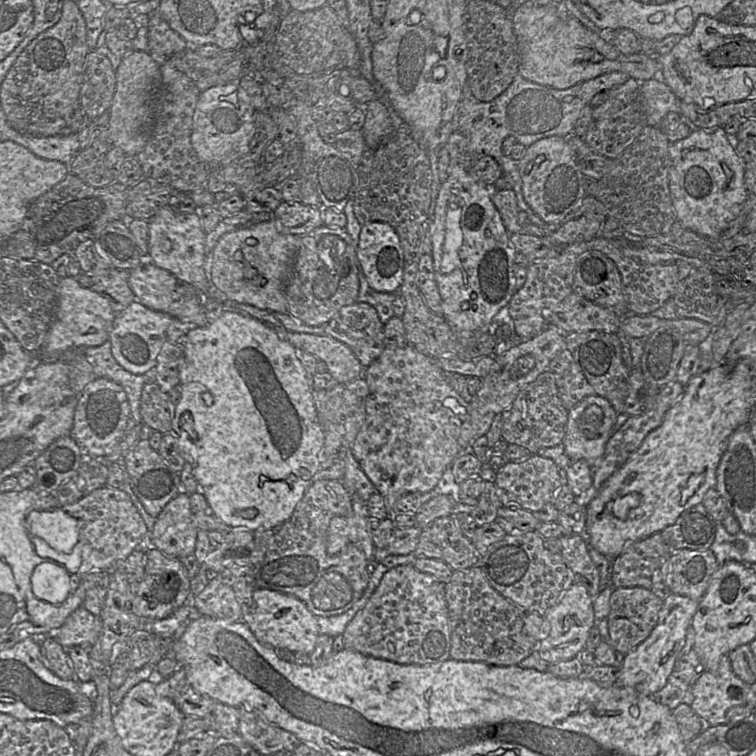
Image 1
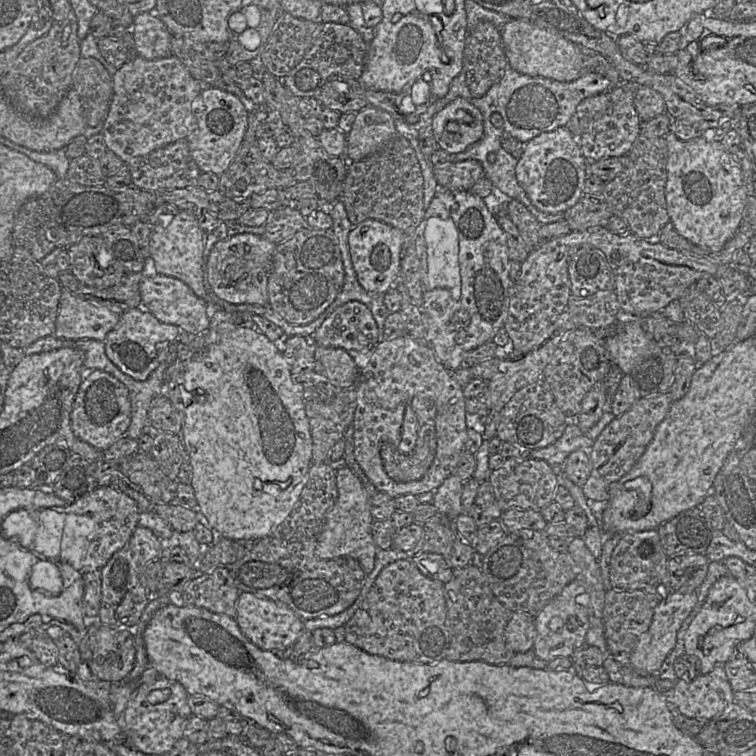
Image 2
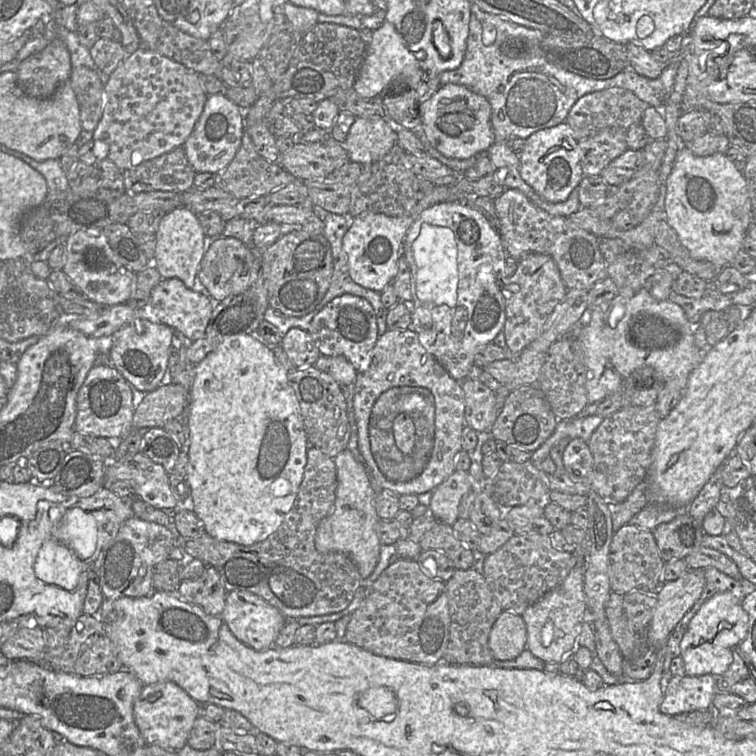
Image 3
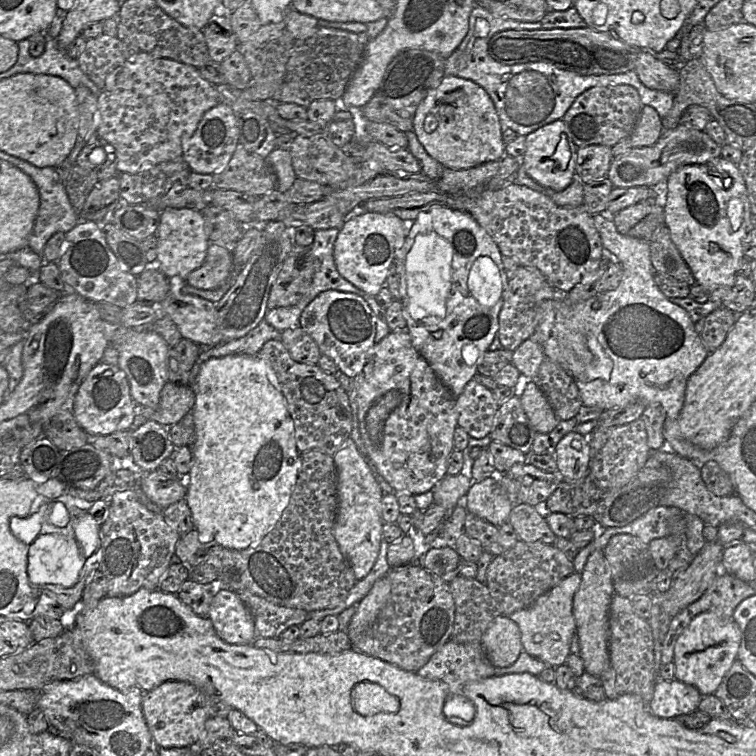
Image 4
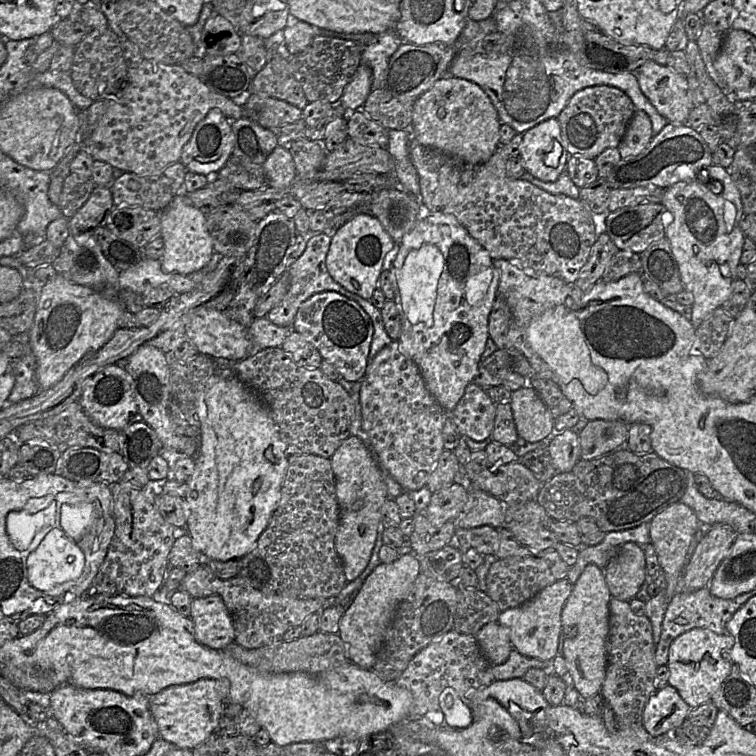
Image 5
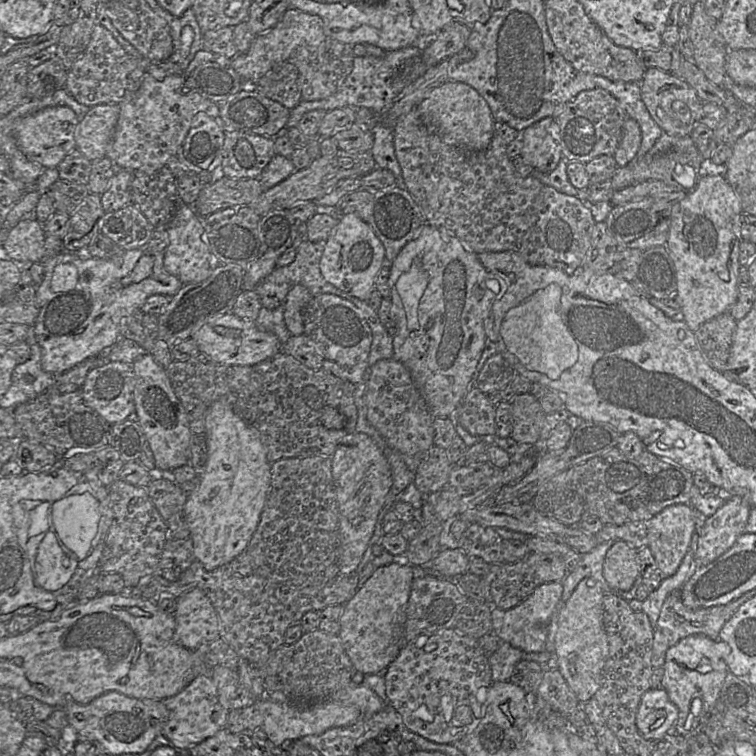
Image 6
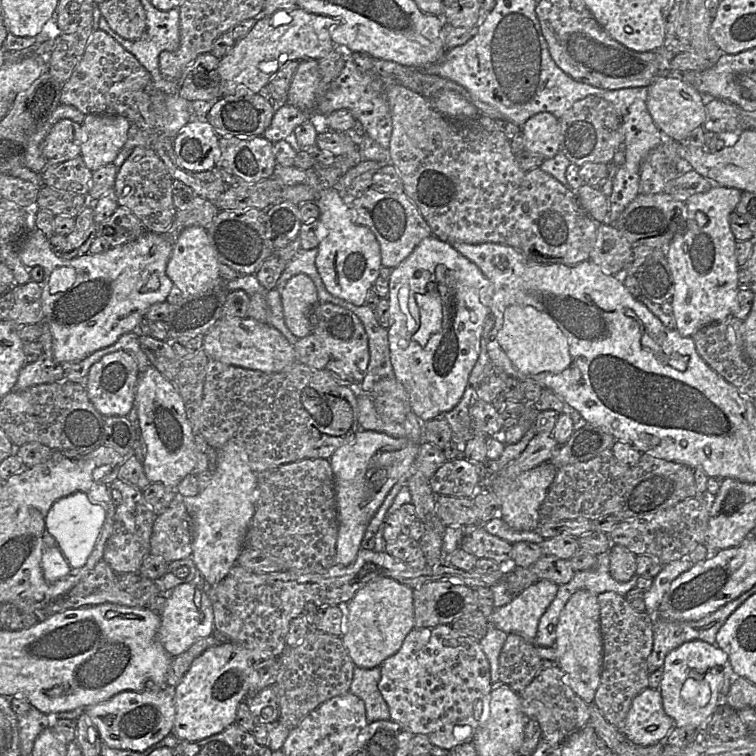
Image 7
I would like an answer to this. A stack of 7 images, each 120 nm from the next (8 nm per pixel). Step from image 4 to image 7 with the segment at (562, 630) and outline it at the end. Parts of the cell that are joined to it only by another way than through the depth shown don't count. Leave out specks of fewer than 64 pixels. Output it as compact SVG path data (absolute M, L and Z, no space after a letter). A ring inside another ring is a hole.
M541 580L513 598L505 606L495 608L489 624L507 634L517 633L529 641L537 635L539 620L557 595L559 586Z

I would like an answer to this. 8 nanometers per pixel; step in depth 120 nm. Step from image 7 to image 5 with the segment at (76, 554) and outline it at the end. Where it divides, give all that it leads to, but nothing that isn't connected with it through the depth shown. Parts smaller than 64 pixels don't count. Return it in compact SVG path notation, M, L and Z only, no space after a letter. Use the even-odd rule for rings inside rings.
M99 503L62 504L60 507L60 527L77 543L87 537L90 546L93 546L103 526L104 520Z

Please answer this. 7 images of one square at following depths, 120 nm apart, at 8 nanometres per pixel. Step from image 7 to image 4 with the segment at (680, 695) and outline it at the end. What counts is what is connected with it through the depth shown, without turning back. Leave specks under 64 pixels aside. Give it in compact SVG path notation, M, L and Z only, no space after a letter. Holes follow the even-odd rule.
M706 611L696 615L679 635L674 647L675 679L695 686L702 696L714 694L724 675L737 659L741 642L739 625Z

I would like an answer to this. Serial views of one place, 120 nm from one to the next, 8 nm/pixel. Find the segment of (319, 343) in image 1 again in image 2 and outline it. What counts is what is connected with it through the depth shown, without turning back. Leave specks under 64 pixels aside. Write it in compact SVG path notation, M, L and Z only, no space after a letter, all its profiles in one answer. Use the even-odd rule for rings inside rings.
M316 345L315 359L323 363L324 375L338 388L354 387L360 369L346 350Z

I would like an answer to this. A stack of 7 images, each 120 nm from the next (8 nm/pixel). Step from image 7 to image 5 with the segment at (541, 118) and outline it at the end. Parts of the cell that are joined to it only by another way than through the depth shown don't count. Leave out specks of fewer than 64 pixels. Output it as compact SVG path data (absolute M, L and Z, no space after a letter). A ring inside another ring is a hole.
M556 118L547 119L522 134L520 158L525 171L544 182L556 181L569 158Z

